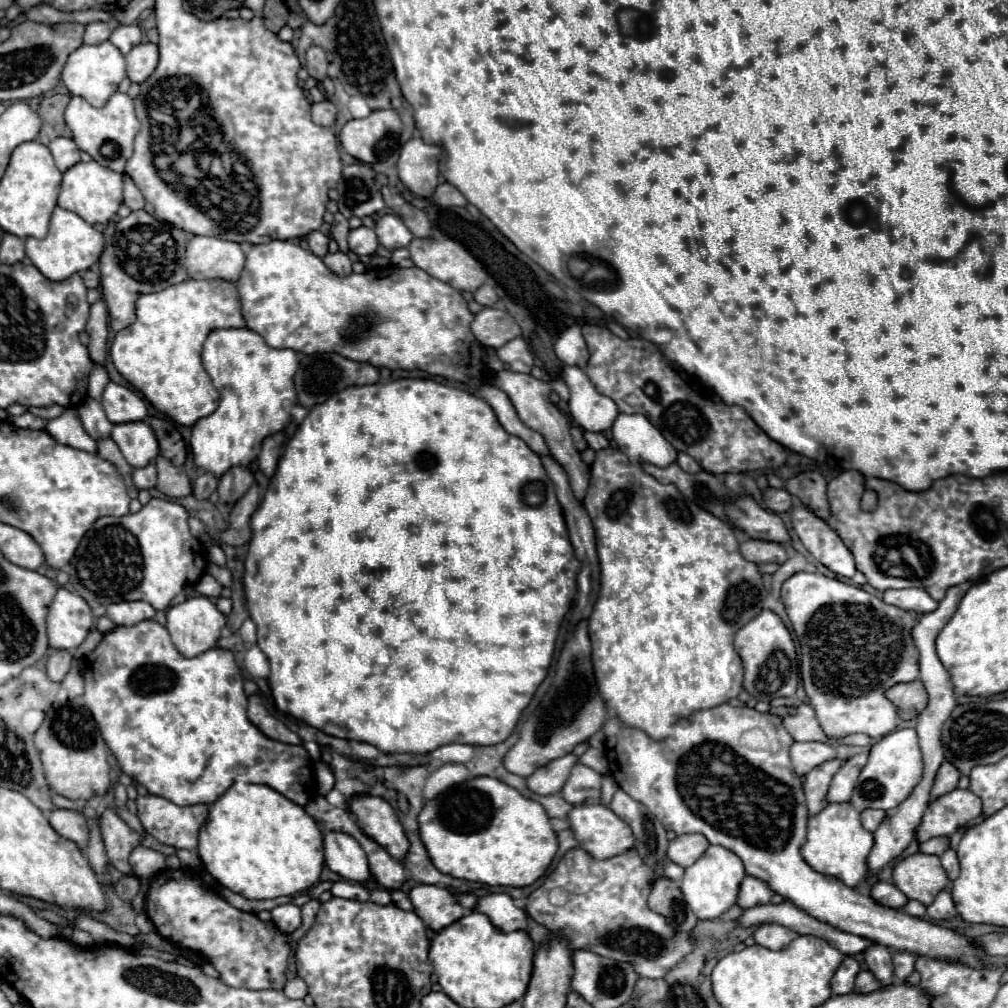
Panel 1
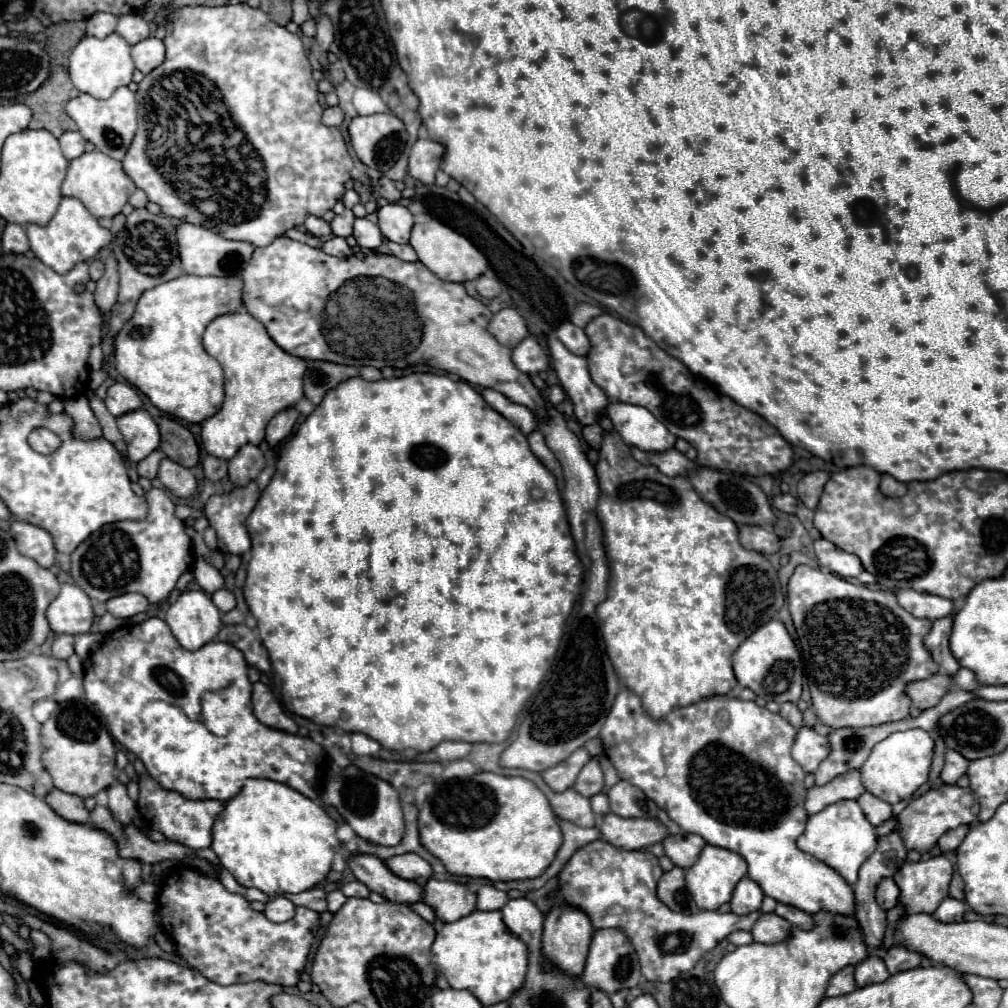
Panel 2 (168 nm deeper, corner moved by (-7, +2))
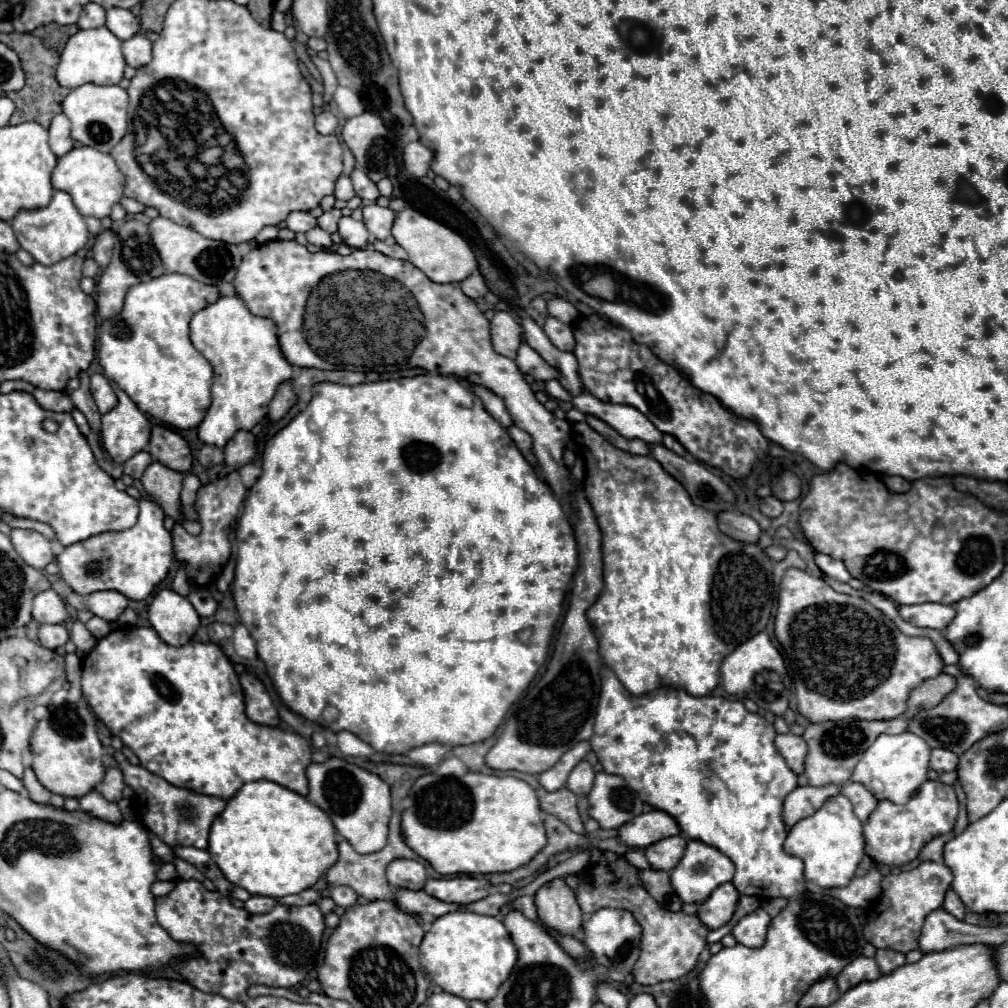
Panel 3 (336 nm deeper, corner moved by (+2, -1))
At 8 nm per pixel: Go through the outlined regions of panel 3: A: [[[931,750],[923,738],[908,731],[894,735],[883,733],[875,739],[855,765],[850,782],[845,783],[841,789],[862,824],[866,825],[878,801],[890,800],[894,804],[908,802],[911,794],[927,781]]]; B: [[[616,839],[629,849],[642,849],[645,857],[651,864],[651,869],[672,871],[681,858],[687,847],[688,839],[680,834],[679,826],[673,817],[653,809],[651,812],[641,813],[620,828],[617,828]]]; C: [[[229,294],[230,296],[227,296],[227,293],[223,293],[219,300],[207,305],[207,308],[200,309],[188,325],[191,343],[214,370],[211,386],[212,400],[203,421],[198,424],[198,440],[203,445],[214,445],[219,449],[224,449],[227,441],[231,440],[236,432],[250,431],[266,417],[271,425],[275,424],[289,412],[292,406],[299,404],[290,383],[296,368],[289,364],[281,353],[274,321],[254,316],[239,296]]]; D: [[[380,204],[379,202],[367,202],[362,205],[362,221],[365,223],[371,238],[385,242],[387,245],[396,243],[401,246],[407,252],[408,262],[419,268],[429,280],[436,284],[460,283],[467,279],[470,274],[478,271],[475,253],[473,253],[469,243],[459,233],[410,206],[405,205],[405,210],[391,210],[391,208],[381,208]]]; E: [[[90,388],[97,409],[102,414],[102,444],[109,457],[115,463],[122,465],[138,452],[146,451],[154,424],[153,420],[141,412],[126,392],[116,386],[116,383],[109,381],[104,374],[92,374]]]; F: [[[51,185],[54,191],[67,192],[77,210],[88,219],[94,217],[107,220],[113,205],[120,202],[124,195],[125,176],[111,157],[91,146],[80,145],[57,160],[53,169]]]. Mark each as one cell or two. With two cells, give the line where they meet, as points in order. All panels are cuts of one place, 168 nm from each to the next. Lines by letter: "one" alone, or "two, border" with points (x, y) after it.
A: two, border (850, 781), (860, 783), (877, 801)
B: two, border (679, 833), (662, 837), (643, 850)
C: two, border (289, 381), (287, 380), (277, 387), (267, 405), (266, 416)
D: two, border (397, 210), (391, 228), (394, 242)
E: two, border (111, 382), (110, 384), (118, 402), (109, 411), (102, 414)
F: one

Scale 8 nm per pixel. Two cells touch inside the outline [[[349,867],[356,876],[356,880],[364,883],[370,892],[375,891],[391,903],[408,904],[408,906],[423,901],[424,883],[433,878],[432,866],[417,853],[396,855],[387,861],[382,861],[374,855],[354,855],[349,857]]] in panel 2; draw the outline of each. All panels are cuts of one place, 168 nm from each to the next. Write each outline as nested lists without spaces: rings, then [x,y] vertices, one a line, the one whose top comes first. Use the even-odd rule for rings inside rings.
[[[405,853],[387,859],[386,866],[404,880],[425,883],[433,878],[432,866],[417,853]]]
[[[359,854],[349,857],[349,867],[356,880],[391,903],[412,905],[424,898],[424,883],[404,880],[386,866],[386,862],[374,855]]]

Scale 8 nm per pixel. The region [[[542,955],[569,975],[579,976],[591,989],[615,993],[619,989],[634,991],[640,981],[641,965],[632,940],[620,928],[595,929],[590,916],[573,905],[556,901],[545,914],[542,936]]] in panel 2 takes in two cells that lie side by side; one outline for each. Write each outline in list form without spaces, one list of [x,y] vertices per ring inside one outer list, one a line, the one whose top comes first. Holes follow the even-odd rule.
[[[556,901],[554,906],[545,914],[542,936],[542,955],[555,963],[560,969],[573,976],[581,976],[586,964],[589,945],[594,934],[590,916],[573,905]]]
[[[620,928],[595,929],[580,978],[587,987],[605,991],[607,994],[615,993],[619,989],[634,991],[633,987],[636,987],[640,981],[643,983],[643,975],[638,954],[630,937]]]

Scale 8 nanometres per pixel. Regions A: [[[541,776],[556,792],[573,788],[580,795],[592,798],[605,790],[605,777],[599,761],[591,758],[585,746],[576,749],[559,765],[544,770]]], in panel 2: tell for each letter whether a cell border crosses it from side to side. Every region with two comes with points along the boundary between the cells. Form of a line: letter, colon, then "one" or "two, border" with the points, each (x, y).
A: two, border (591, 758), (577, 773), (572, 785), (573, 787)

